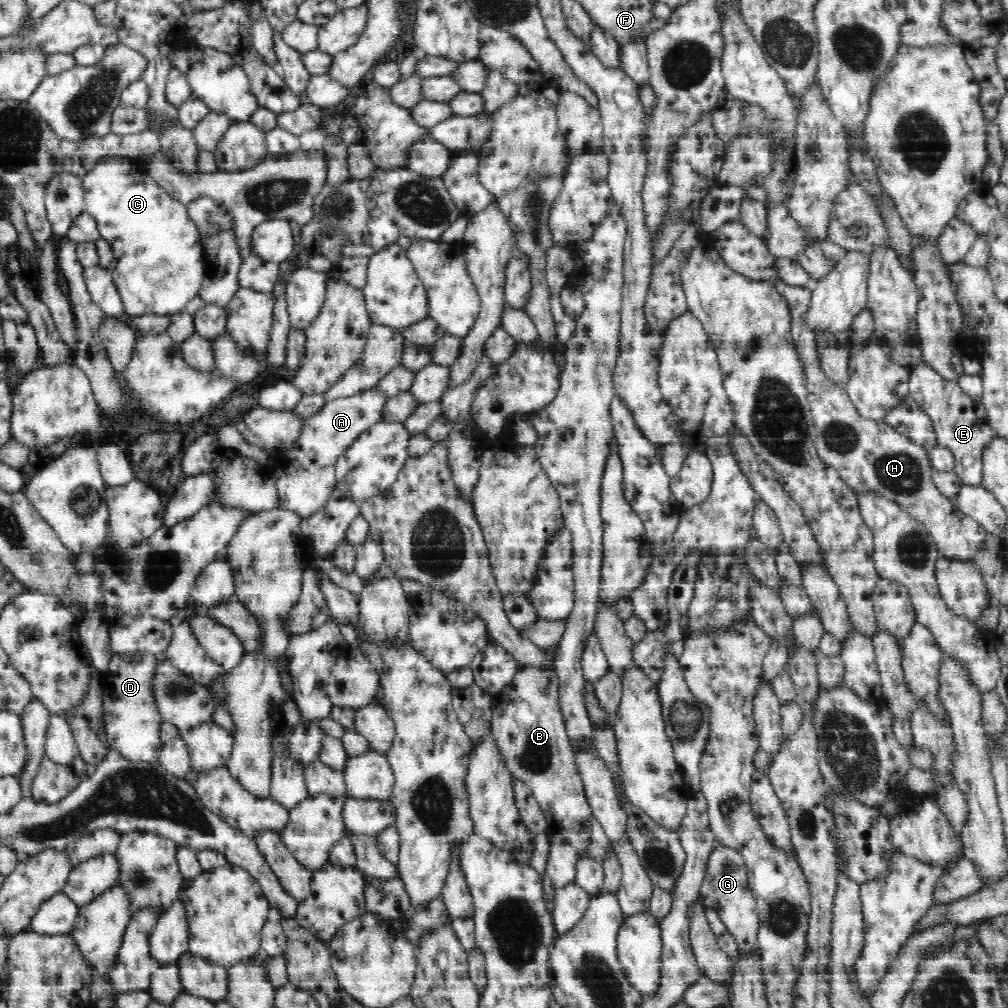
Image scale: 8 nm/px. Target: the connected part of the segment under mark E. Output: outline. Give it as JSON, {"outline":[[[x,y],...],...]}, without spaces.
{"outline":[[[925,363],[912,368],[909,398],[932,423],[935,444],[947,448],[954,455],[953,472],[964,485],[980,488],[984,484],[984,454],[997,436],[997,432],[990,426],[983,405],[976,404],[961,390],[959,384],[944,382],[941,376],[930,370]]]}

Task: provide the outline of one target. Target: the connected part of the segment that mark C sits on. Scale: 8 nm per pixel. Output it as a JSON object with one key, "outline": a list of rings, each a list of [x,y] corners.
{"outline":[[[123,160],[97,163],[81,182],[86,212],[97,220],[101,239],[106,240],[115,253],[114,260],[106,269],[113,278],[124,315],[129,319],[174,315],[199,296],[205,277],[205,263],[196,227],[190,222],[185,206],[168,198],[144,172],[136,170],[136,174],[132,174],[132,166],[124,164]]]}

